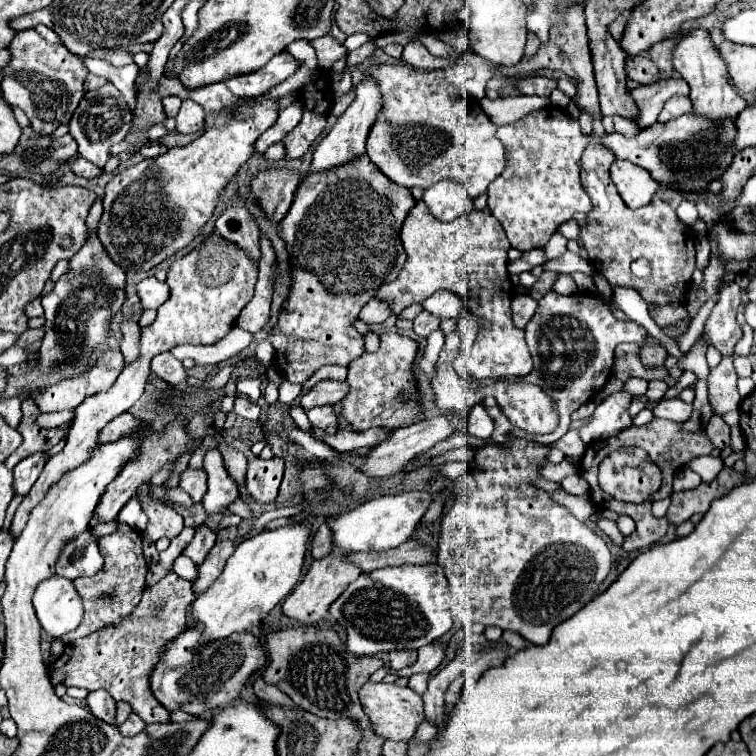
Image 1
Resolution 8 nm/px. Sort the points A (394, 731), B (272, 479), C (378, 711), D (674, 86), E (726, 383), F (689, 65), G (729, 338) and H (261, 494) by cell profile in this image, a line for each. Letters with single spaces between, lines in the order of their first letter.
A C
B H
D
E
F
G

